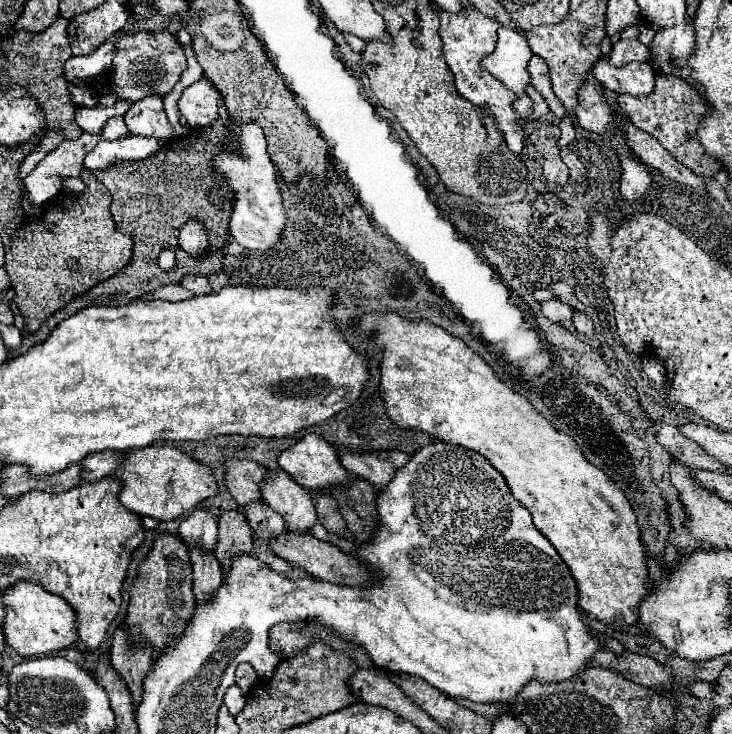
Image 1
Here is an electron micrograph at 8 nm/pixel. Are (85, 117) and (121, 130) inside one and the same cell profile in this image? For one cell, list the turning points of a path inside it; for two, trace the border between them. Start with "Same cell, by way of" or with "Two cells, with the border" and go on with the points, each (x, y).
Two cells, with the border (102, 135), (103, 128), (106, 125), (106, 122), (110, 120), (110, 118), (115, 118), (116, 116), (124, 117)

